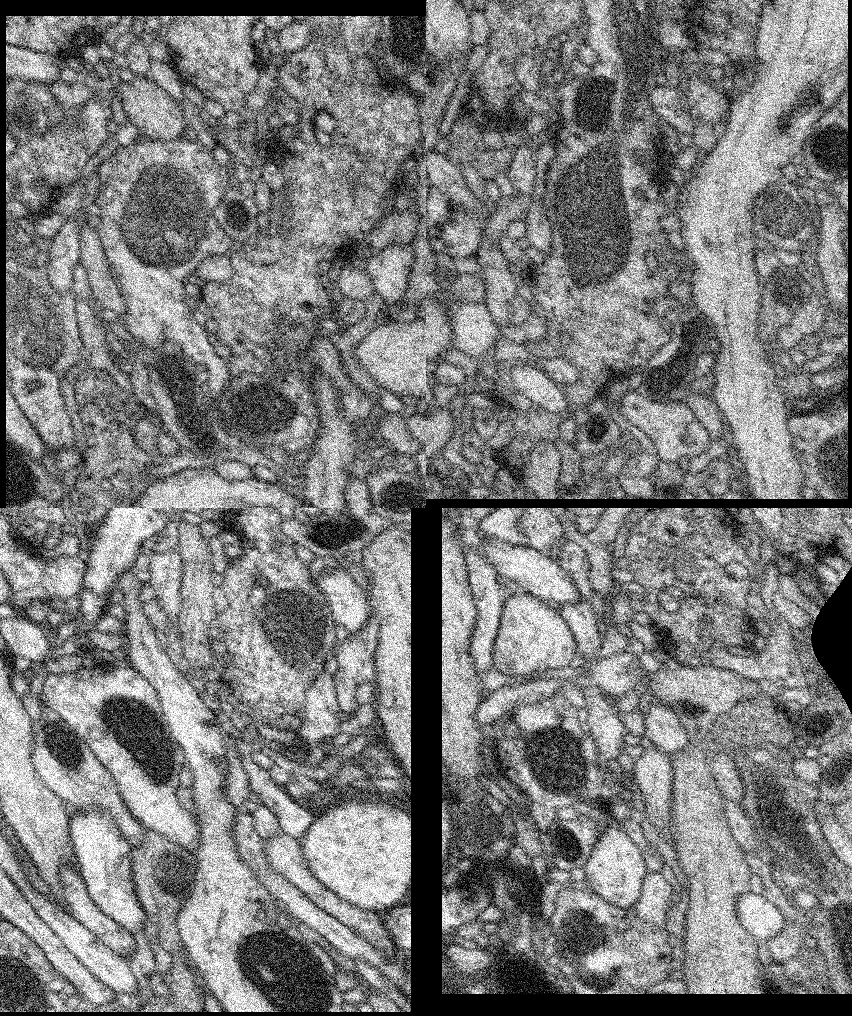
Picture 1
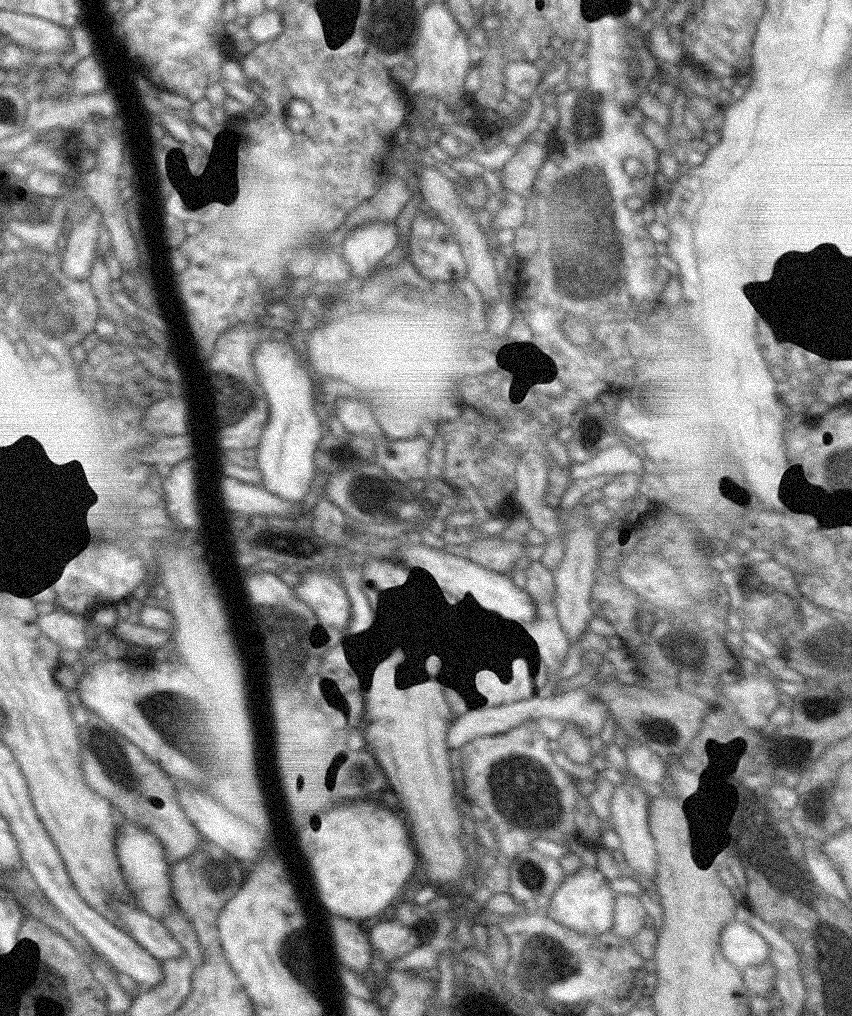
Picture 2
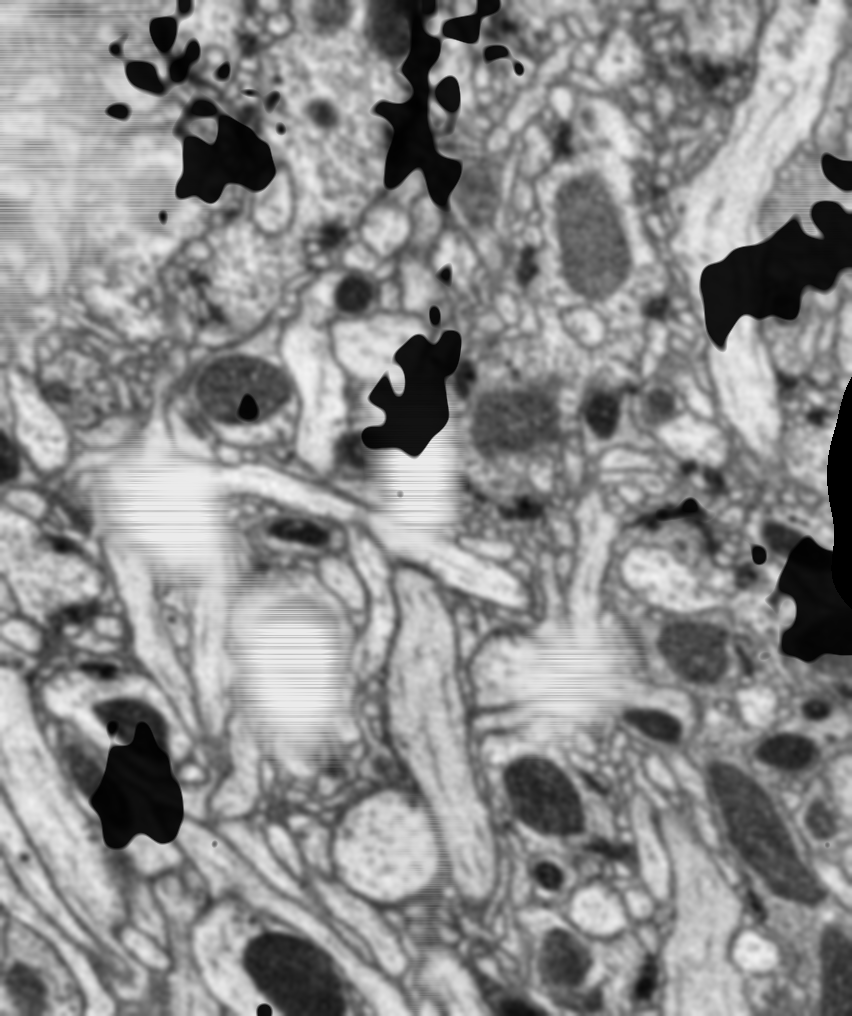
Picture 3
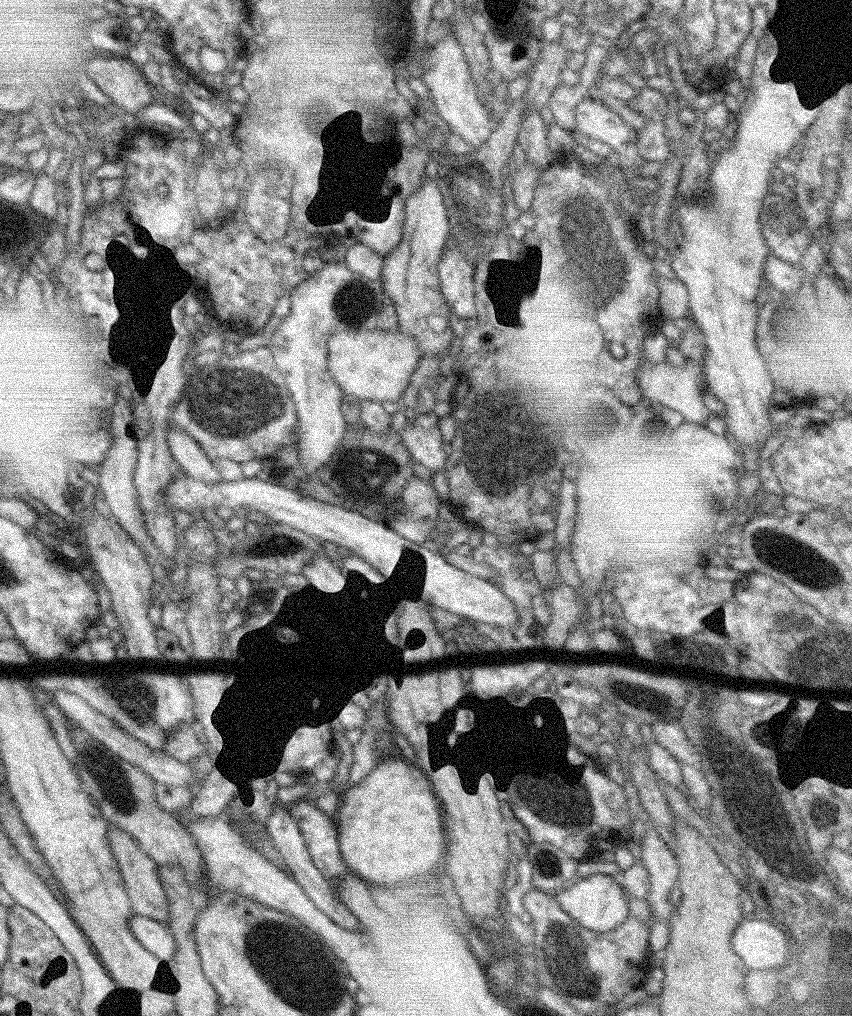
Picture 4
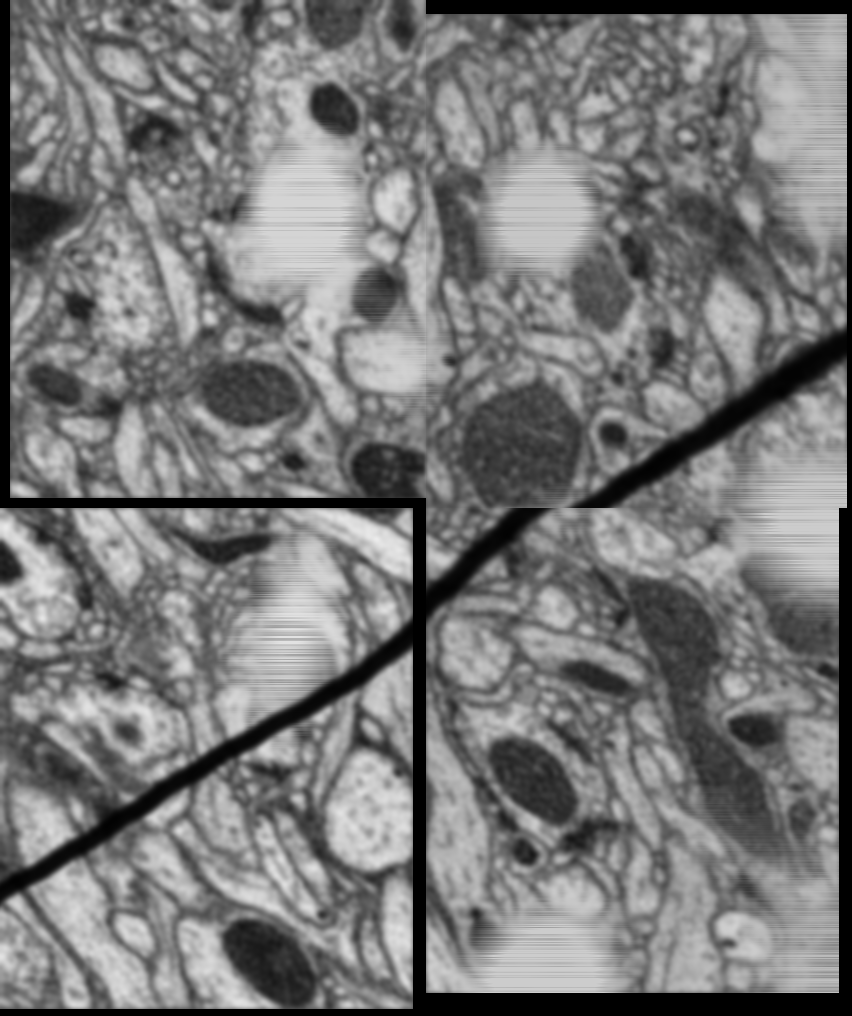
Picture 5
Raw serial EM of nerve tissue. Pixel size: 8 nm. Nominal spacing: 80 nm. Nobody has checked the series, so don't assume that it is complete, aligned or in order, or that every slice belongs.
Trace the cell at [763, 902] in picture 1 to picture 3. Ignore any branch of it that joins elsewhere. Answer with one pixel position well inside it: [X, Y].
[756, 955]

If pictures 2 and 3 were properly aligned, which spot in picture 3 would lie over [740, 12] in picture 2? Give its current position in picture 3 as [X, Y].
[746, 11]

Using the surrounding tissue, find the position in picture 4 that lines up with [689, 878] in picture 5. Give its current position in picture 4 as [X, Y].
[709, 892]

